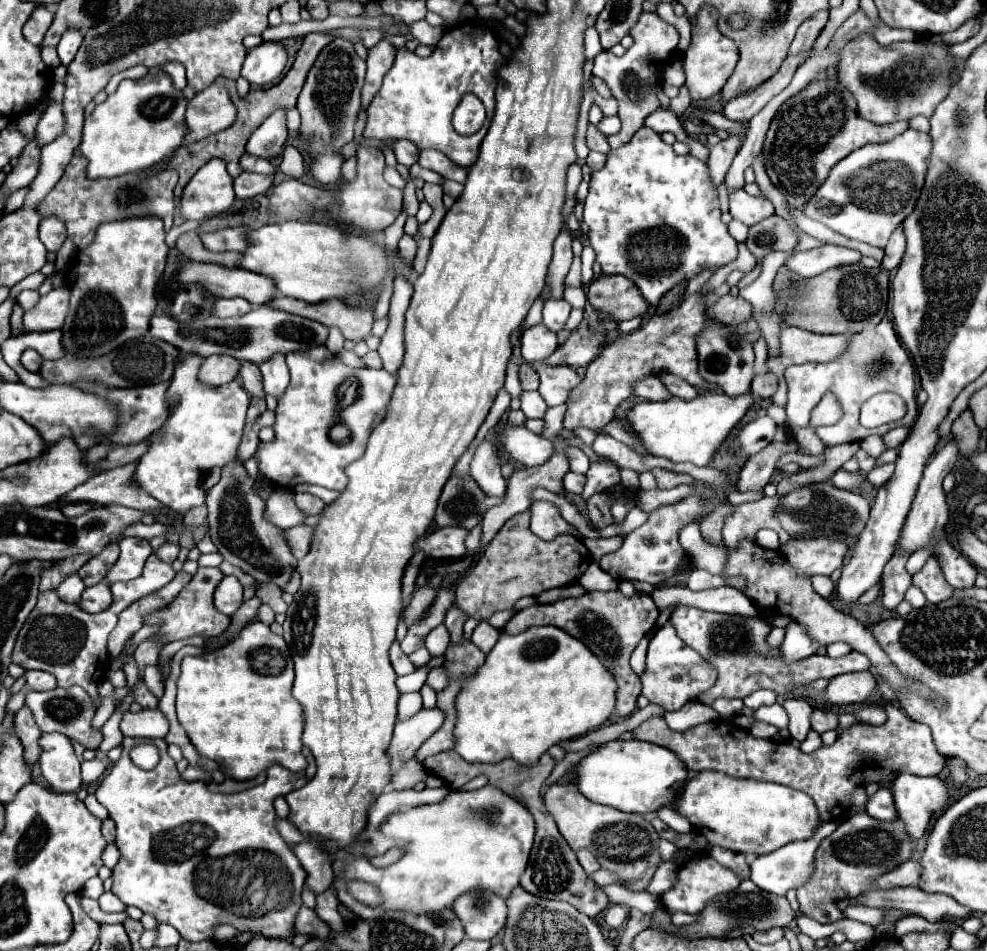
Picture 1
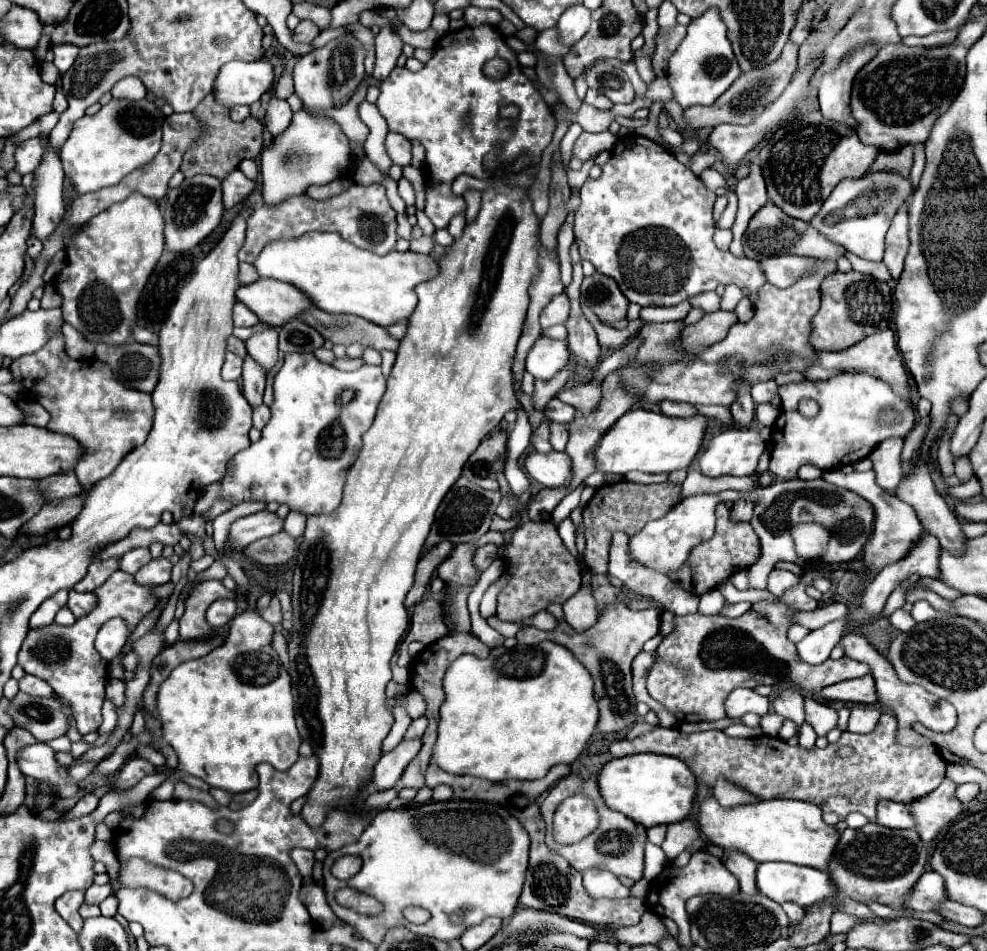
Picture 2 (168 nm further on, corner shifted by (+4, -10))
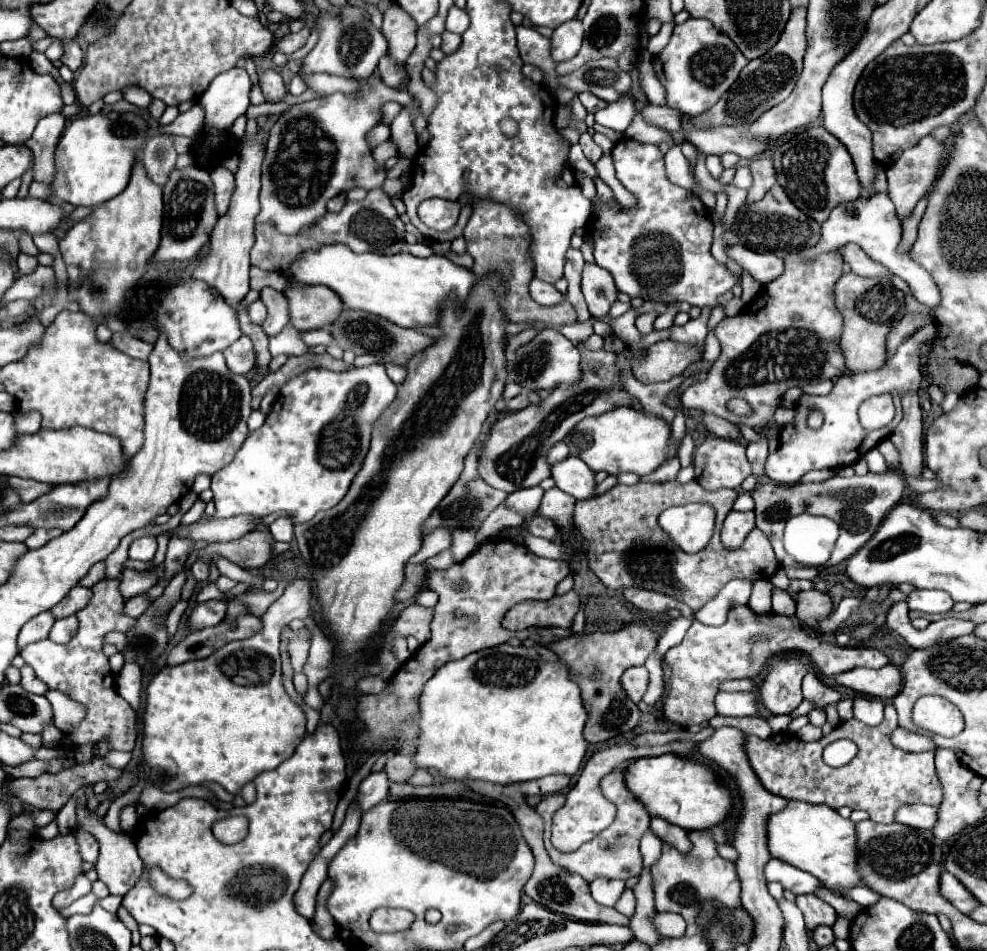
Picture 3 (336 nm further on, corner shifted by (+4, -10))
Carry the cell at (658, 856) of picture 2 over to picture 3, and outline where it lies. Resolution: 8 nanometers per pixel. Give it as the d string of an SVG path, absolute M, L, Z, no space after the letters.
M651 829L641 839L641 853L647 867L651 867L657 861L657 855L661 855L661 839Z

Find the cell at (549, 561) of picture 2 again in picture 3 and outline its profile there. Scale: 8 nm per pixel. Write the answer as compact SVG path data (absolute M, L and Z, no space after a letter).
M569 591L549 601L523 601L511 607L503 617L503 627L523 631L529 627L563 627L571 629L573 617L579 611L579 595Z

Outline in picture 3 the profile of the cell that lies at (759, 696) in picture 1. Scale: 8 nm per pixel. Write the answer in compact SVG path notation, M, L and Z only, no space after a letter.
M717 693L715 709L719 715L733 715L733 717L759 715L755 693Z

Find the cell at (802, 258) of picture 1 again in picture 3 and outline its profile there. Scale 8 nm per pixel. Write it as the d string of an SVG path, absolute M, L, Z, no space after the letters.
M727 245L725 247L727 257L731 257L743 271L747 271L755 281L767 285L773 279L781 277L783 271L783 259L769 253L753 253L747 247L741 245Z

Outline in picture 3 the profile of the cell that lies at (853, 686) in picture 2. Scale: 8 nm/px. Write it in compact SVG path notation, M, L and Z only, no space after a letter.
M885 665L881 669L853 669L837 675L837 683L879 699L891 699L901 691L901 671L895 665Z

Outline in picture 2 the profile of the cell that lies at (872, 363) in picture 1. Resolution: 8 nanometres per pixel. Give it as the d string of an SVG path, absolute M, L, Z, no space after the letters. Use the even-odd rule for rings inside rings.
M839 373L825 381L801 381L779 387L781 415L773 425L773 451L769 461L769 473L781 479L795 479L797 469L805 463L813 463L819 469L837 469L859 459L865 459L883 439L907 437L915 425L915 411L911 403L899 397L893 387L871 373ZM813 399L819 403L817 417L803 417L799 413L799 401ZM893 407L901 413L903 421L891 429L879 429L875 417L881 409Z

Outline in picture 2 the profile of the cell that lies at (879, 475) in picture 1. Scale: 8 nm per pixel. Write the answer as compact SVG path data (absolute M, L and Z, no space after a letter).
M893 437L885 439L875 447L875 451L869 453L869 459L873 461L875 481L881 489L887 493L893 493L901 481L903 465L901 465L901 451L904 445L903 438Z

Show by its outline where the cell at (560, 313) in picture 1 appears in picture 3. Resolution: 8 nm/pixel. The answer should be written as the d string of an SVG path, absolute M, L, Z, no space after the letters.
M535 279L529 283L529 291L533 295L533 299L545 307L551 307L551 305L557 305L561 303L561 299L565 299L553 283L547 283L547 281L541 281L541 279Z

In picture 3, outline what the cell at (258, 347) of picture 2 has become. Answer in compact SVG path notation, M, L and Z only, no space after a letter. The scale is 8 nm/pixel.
M271 287L261 289L261 299L263 299L263 303L267 305L267 311L269 311L267 321L263 323L263 329L269 337L273 337L289 323L289 303L287 303L283 293L279 293Z

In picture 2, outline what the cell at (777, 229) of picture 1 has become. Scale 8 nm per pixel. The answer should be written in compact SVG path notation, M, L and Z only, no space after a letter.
M767 203L763 209L759 209L755 217L749 221L749 227L743 235L743 247L745 247L745 257L755 261L763 261L773 255L805 255L805 257L835 261L845 251L843 247L829 243L809 223L785 215L779 207L773 207L773 203Z

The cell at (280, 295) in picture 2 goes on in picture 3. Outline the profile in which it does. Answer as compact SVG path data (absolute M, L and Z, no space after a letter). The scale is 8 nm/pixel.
M289 283L283 293L289 299L291 325L299 331L331 327L343 313L339 295L329 287Z

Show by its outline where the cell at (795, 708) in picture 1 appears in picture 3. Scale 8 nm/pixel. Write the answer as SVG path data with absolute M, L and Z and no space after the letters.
M799 653L777 655L769 661L769 671L757 689L757 697L771 715L785 715L799 707L803 701L801 679L807 665Z

